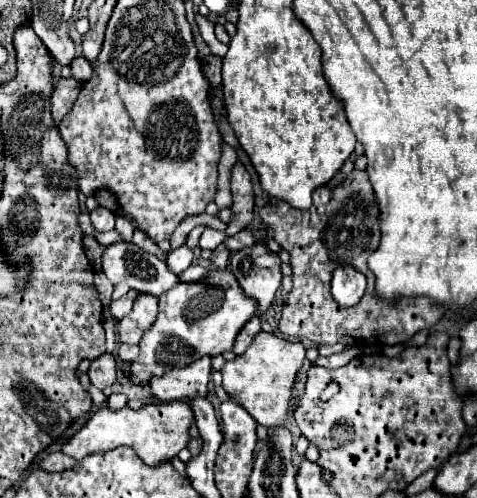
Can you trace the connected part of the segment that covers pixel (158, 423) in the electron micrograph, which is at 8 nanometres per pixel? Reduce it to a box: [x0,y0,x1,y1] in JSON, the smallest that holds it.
[63,401,193,465]

